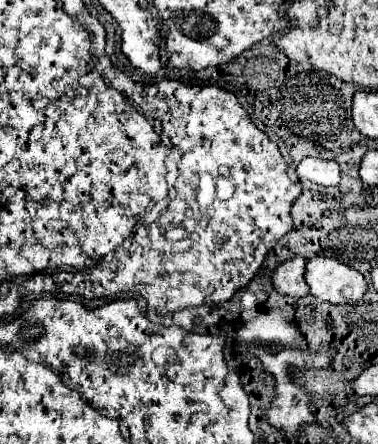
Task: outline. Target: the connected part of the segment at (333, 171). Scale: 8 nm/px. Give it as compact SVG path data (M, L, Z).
M305 157L297 165L297 177L309 179L317 185L337 185L339 183L339 165L335 161L325 161L319 157Z

